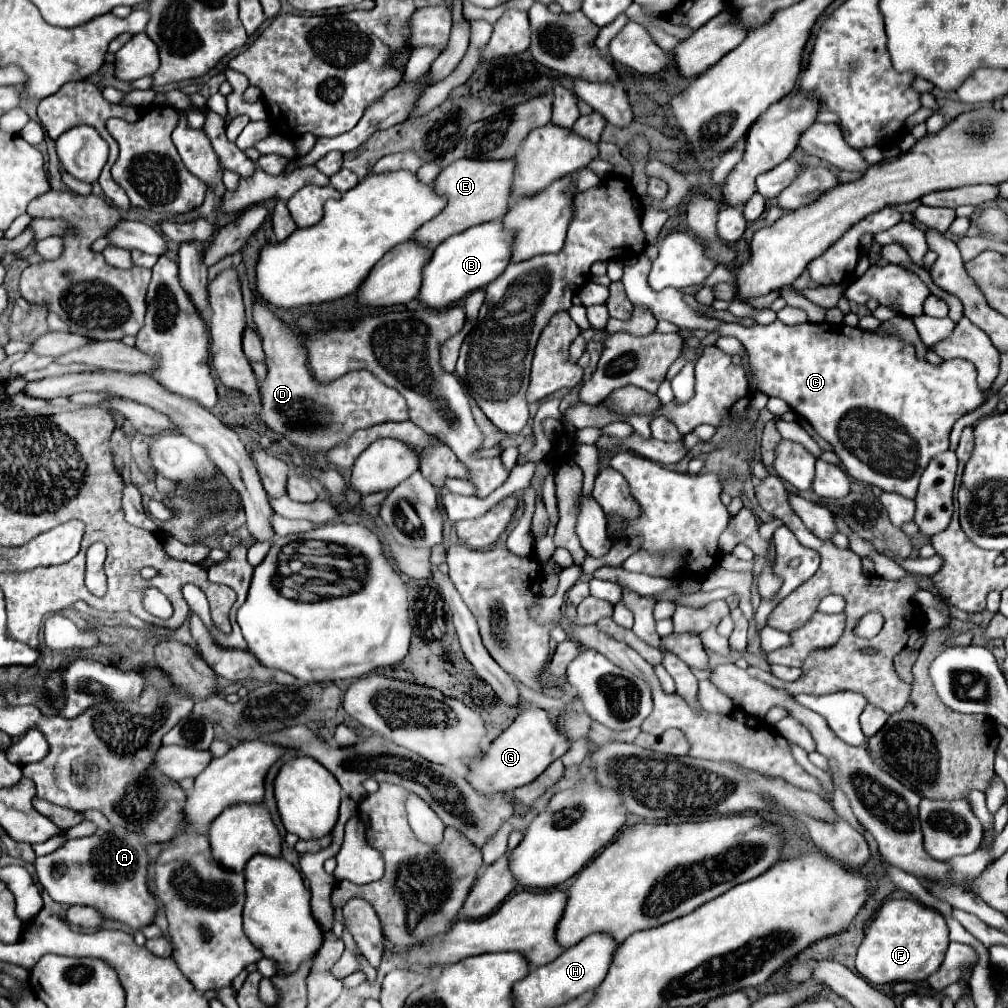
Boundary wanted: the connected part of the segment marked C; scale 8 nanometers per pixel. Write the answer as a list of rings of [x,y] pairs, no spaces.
[[[641,253],[635,265],[623,269],[625,273],[621,281],[629,301],[635,307],[651,311],[657,321],[665,319],[677,327],[687,329],[717,329],[721,335],[737,337],[747,351],[747,363],[753,379],[757,381],[757,389],[769,397],[783,399],[797,415],[807,419],[813,429],[833,445],[833,451],[843,461],[847,475],[855,481],[877,485],[883,491],[903,495],[905,499],[915,499],[921,474],[929,459],[935,455],[935,451],[939,453],[949,449],[949,433],[953,423],[985,401],[985,393],[977,387],[975,381],[975,367],[965,359],[943,361],[939,367],[935,367],[927,361],[919,361],[915,357],[915,347],[903,341],[899,335],[873,333],[843,323],[839,323],[839,327],[833,327],[831,323],[803,323],[789,327],[781,321],[755,327],[745,327],[741,323],[721,323],[719,319],[701,317],[695,309],[687,307],[679,289],[667,287],[663,291],[653,291],[647,283],[649,267],[649,257]]]

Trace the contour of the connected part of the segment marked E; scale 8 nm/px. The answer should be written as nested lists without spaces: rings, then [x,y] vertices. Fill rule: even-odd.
[[[459,159],[457,163],[451,163],[437,175],[433,183],[435,193],[445,195],[447,205],[437,217],[433,217],[421,229],[415,231],[413,241],[433,251],[441,241],[445,241],[451,235],[457,235],[485,221],[501,219],[509,209],[509,179],[511,177],[513,177],[513,161],[485,163],[485,161],[473,161],[473,159]]]

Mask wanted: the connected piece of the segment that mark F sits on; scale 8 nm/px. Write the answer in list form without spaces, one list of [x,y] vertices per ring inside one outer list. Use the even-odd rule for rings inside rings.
[[[891,899],[869,925],[859,945],[855,967],[861,977],[875,985],[897,981],[923,981],[941,967],[949,945],[949,931],[939,911],[917,903],[915,899]]]

